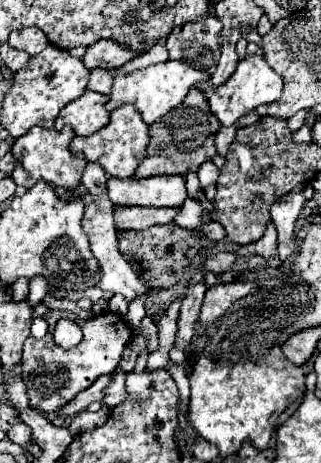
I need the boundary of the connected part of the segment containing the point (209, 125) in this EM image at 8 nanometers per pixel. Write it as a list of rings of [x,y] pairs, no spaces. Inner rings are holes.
[[[191,88],[183,104],[179,104],[163,122],[153,122],[149,126],[149,146],[147,146],[147,156],[139,164],[135,178],[149,178],[157,174],[181,174],[185,176],[187,172],[197,172],[199,166],[207,160],[213,160],[217,156],[215,148],[215,134],[219,132],[221,122],[211,114],[209,102],[205,100],[205,94],[199,92],[197,88]]]

